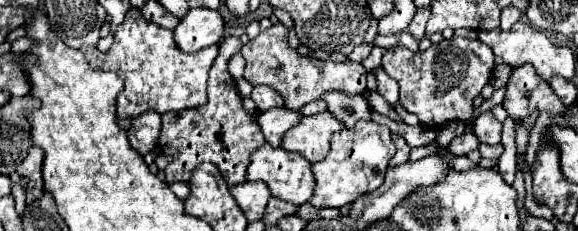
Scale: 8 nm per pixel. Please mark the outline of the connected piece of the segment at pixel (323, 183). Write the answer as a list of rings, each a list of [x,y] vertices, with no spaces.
[[[359,120],[353,128],[343,128],[333,134],[331,150],[325,160],[313,164],[315,192],[309,204],[315,208],[341,208],[351,204],[357,196],[377,190],[383,184],[385,170],[391,156],[395,154],[395,144],[387,126],[375,124],[371,120]]]

